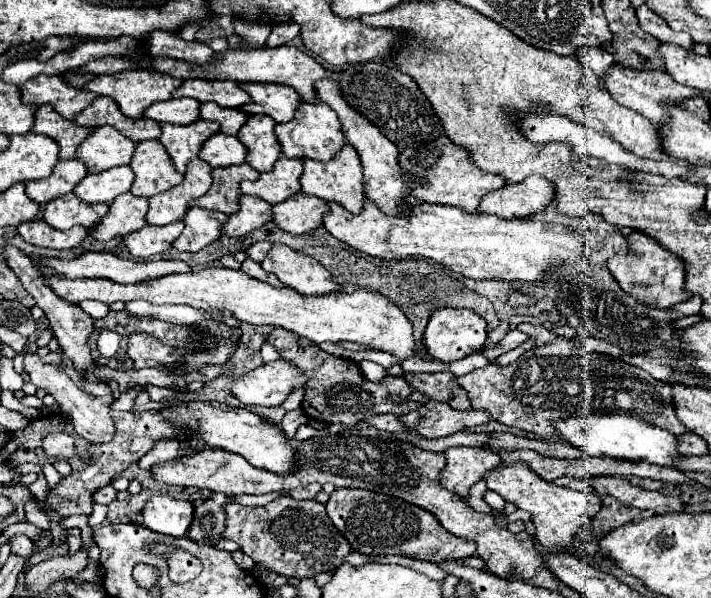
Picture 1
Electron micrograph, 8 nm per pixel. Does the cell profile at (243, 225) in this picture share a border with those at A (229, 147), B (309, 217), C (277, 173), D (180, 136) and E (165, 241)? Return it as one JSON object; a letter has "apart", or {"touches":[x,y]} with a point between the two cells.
{"A":"apart","B":{"touches":[272,212]},"C":{"touches":[258,197]},"D":"apart","E":"apart"}

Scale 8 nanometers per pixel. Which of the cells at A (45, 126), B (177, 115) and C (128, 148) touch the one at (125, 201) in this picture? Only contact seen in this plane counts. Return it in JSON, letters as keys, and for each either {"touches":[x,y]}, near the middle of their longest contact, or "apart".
{"A":"apart","B":"apart","C":"apart"}

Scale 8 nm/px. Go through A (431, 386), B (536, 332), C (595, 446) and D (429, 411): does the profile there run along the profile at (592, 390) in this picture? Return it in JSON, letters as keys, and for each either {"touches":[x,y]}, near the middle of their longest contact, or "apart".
{"A":{"touches":[464,391]},"B":{"touches":[547,344]},"C":{"touches":[610,414]},"D":{"touches":[483,409]}}

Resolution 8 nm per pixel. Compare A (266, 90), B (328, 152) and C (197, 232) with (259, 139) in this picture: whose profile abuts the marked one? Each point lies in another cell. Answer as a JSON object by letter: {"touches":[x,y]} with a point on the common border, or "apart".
{"A":{"touches":[266,115]},"B":{"touches":[278,139]},"C":"apart"}

